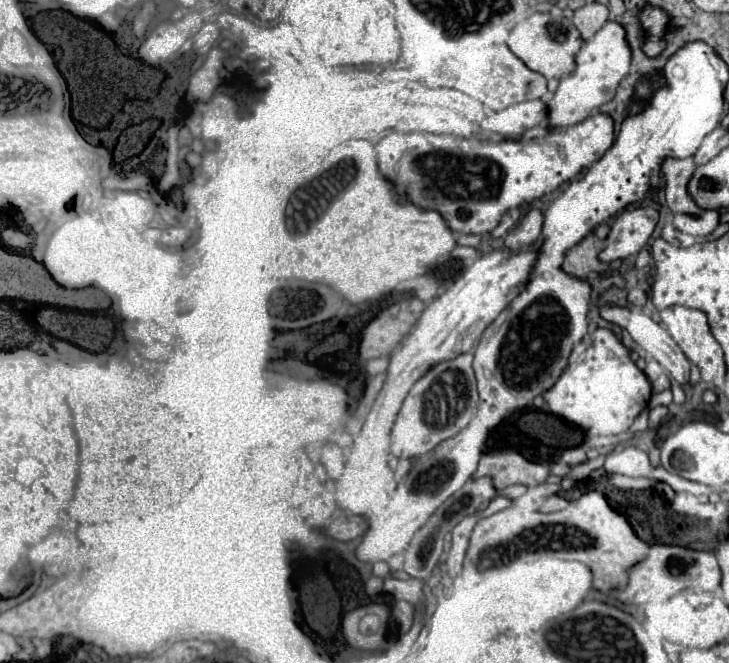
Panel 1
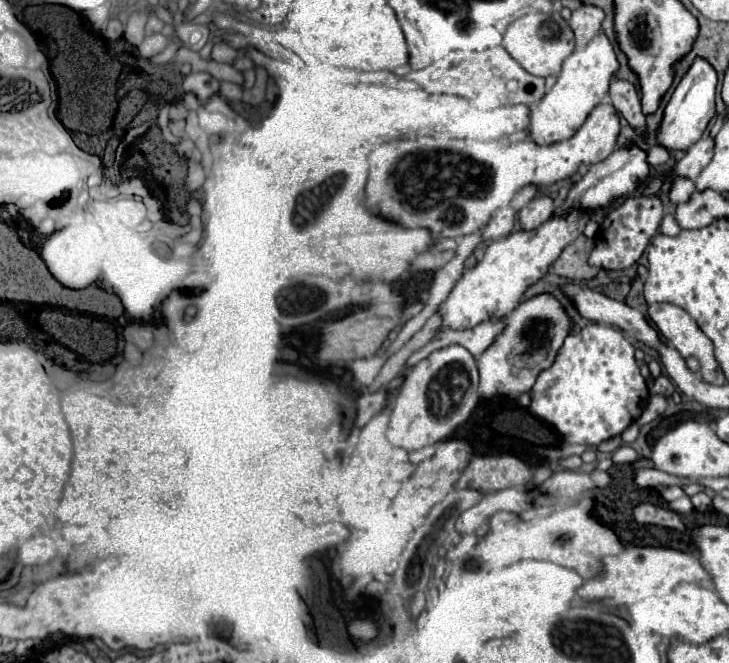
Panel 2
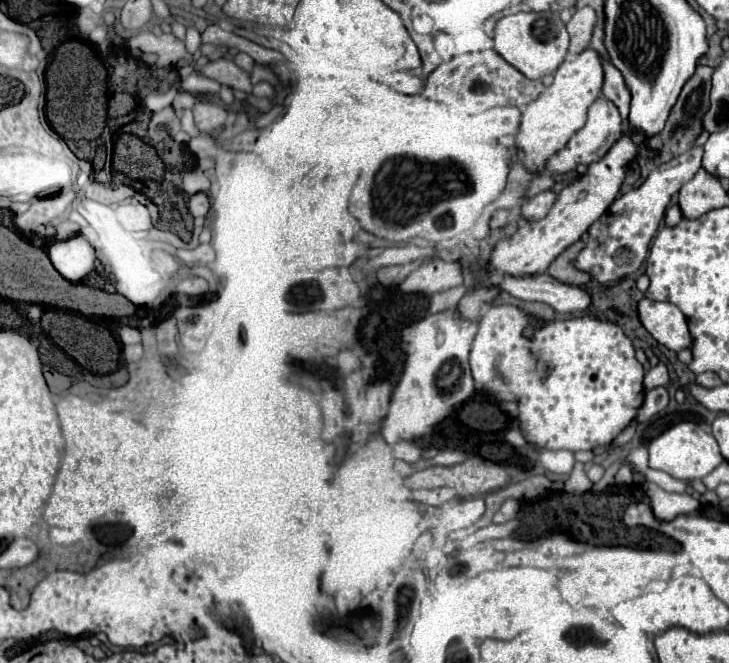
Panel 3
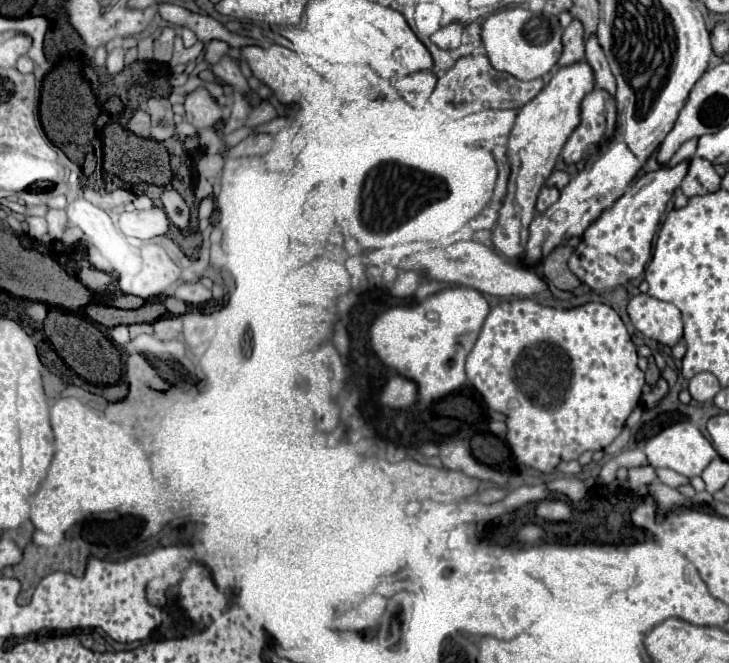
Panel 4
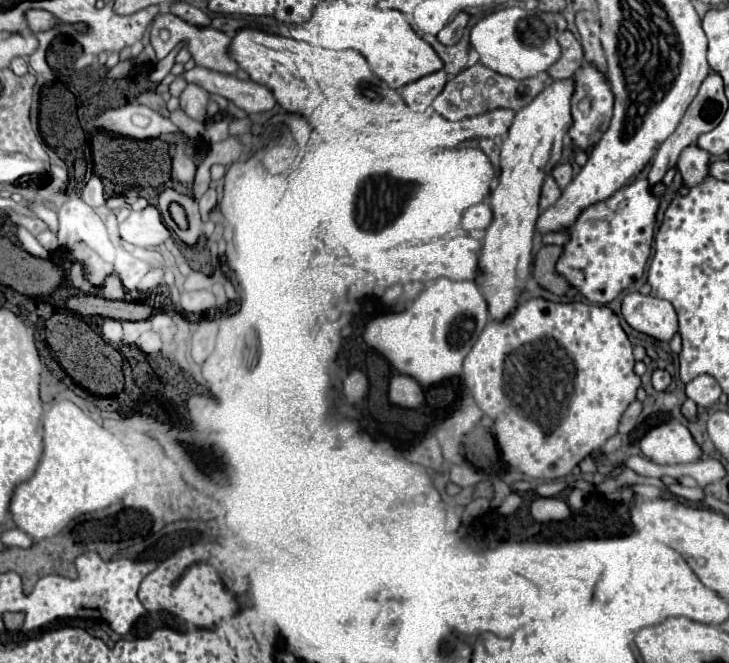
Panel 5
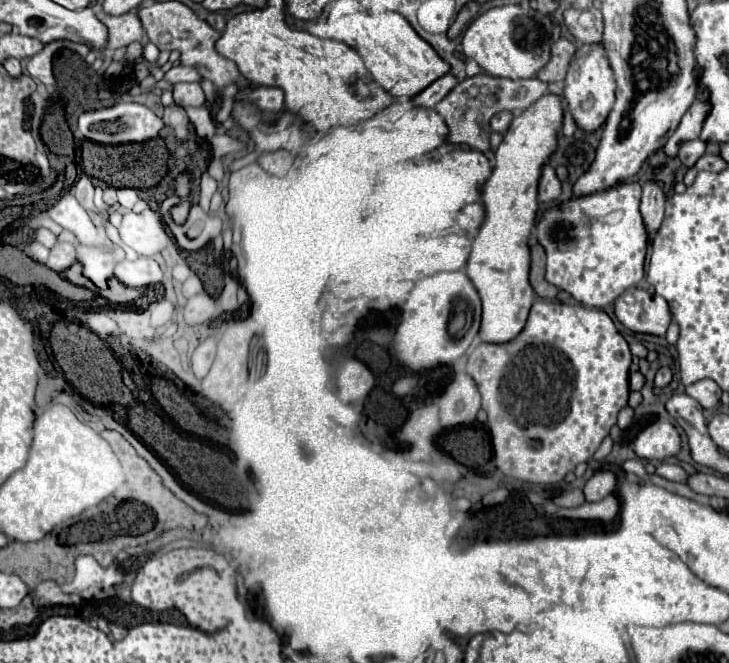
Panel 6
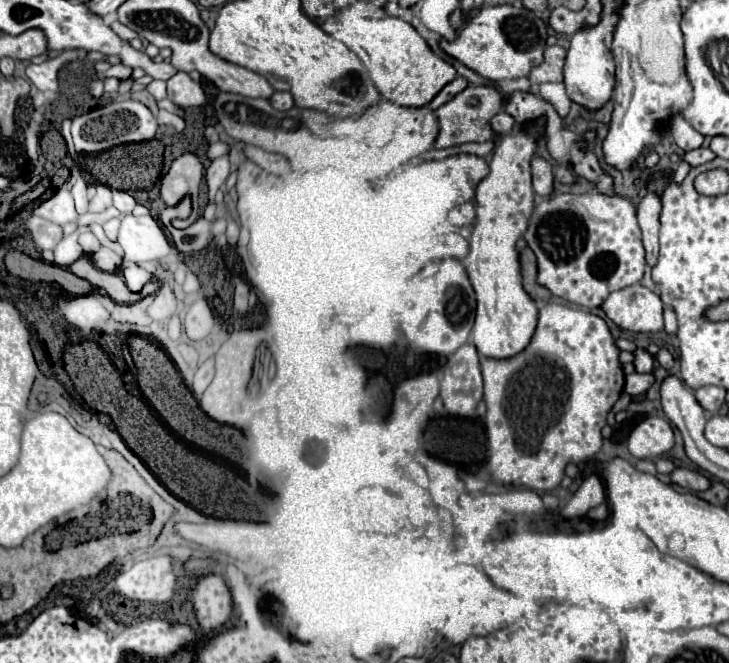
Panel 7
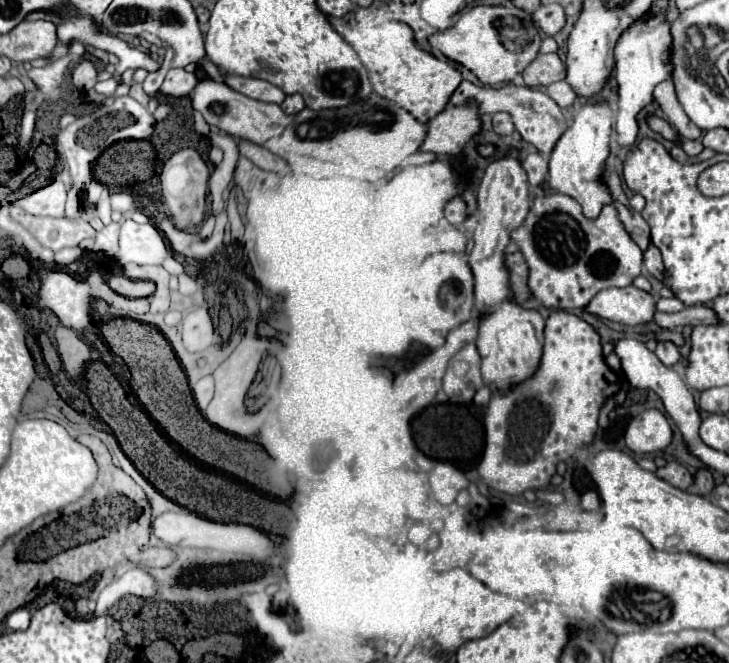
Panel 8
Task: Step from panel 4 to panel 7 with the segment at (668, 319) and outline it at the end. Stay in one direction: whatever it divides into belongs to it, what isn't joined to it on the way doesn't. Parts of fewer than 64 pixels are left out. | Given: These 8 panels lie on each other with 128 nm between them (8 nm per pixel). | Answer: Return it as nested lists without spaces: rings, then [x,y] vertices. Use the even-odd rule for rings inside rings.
[[[642,284],[612,292],[602,304],[606,316],[630,332],[660,332],[664,330],[662,300],[656,292]]]

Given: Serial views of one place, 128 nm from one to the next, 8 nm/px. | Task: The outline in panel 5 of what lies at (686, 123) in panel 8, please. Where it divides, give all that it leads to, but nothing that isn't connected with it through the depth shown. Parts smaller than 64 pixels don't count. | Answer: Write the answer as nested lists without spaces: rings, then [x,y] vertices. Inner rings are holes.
[[[688,146],[682,150],[678,158],[678,170],[686,188],[694,188],[706,180],[710,160],[710,154],[706,150],[700,150],[698,146]]]

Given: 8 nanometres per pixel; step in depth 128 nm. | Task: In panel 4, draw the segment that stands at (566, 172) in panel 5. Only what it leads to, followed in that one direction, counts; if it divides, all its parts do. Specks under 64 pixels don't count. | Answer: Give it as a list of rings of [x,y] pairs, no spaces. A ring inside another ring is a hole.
[[[554,170],[552,174],[550,174],[550,178],[546,180],[546,184],[548,186],[554,186],[554,188],[558,188],[558,190],[562,190],[566,184],[568,184],[568,174],[566,172],[560,172],[560,170]]]

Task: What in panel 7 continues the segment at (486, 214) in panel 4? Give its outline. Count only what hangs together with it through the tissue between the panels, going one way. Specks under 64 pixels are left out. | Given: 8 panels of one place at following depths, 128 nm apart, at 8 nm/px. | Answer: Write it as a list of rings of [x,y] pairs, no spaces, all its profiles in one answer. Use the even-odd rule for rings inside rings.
[[[464,202],[464,206],[456,206],[448,214],[448,220],[454,226],[470,226],[470,224],[474,224],[474,218],[476,218],[474,202]]]

